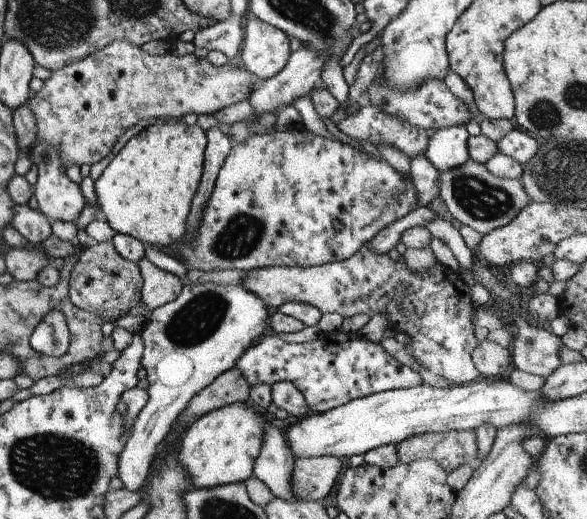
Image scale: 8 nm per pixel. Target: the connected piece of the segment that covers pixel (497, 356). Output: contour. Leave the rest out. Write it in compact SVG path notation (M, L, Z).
M480 341L471 354L471 361L480 378L506 379L511 370L511 353L494 341Z

